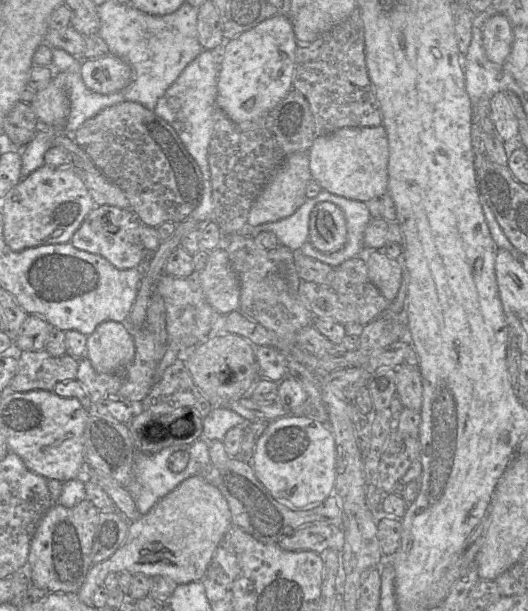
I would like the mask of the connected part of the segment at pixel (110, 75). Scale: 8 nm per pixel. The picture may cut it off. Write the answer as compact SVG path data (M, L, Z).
M108 54L100 58L82 59L81 77L88 89L99 94L112 94L132 82L133 71L124 60Z

